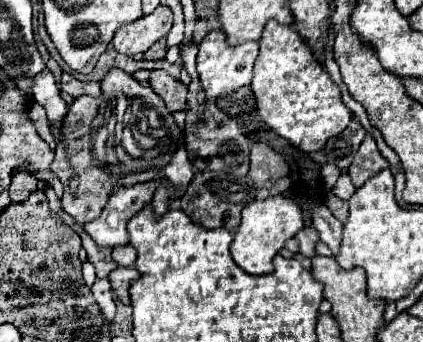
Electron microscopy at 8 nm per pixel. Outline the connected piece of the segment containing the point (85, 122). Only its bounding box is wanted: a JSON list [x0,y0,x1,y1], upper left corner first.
[50,68,182,226]

